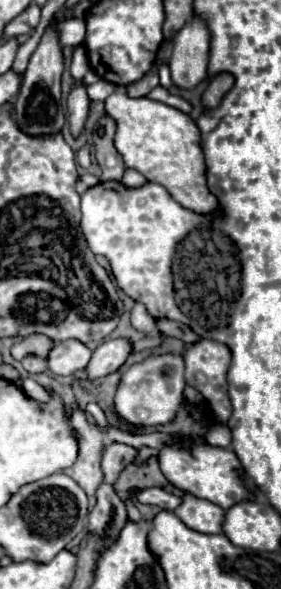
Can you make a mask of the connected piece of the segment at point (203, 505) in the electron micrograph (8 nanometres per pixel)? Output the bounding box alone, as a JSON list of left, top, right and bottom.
[172,489,224,533]

